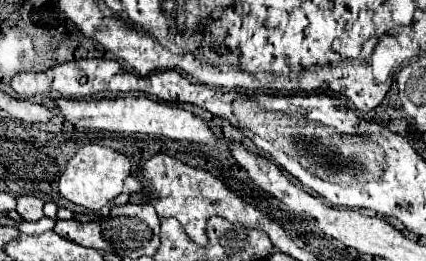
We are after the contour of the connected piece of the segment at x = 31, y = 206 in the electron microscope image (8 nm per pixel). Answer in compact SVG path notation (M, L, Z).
M18 197L16 211L24 221L38 221L44 217L42 207L44 207L44 201L38 197Z

